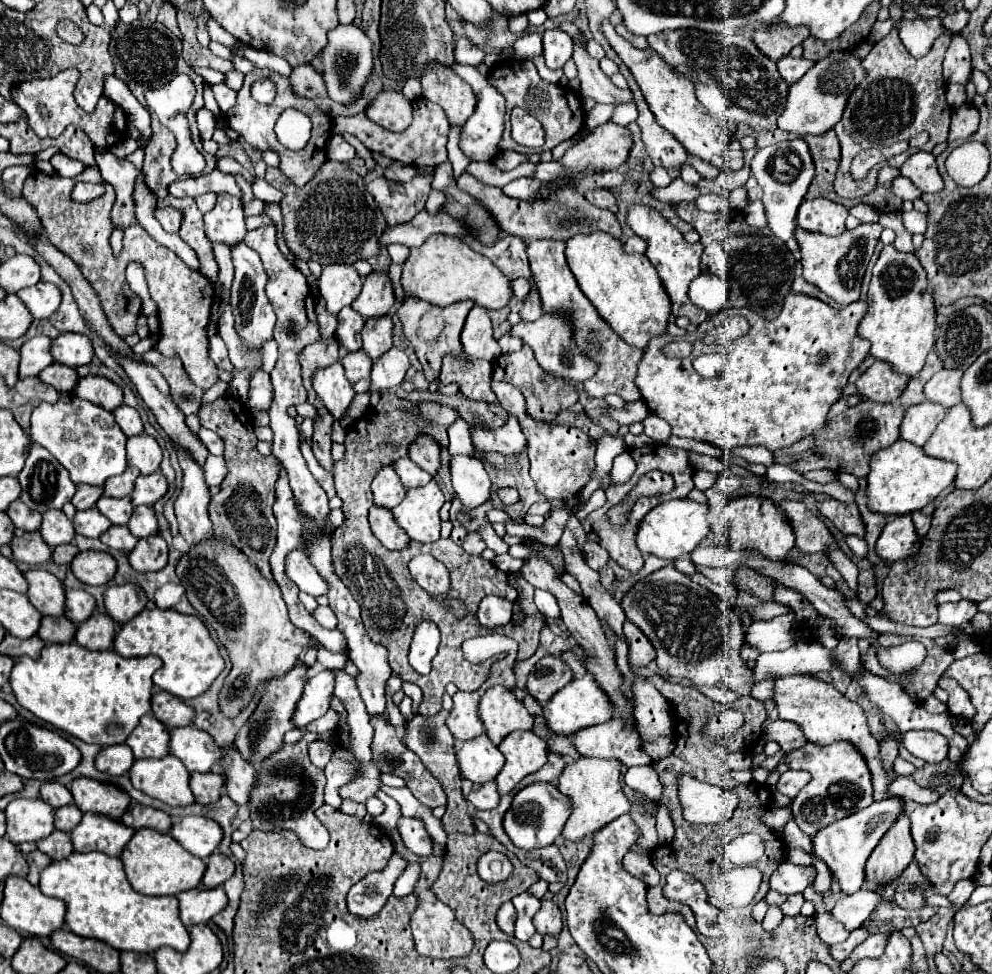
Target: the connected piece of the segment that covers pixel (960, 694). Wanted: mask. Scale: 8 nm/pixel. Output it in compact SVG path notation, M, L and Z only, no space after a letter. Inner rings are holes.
M941 677L938 685L941 689L947 691L949 695L949 703L947 703L947 709L953 717L957 719L967 719L971 721L975 717L975 707L967 695L965 689L961 689L957 683L951 683L952 679ZM945 684L951 684L951 687L945 687Z

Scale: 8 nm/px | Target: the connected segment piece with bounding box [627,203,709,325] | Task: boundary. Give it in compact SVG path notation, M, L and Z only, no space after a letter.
M635 203L635 205L627 207L627 225L637 235L643 235L645 241L649 243L645 255L655 265L655 269L657 269L657 273L661 277L661 283L663 283L665 291L669 293L669 299L673 303L673 307L671 307L673 315L675 317L685 315L685 317L689 317L689 321L693 325L703 323L709 317L709 313L705 309L699 309L697 305L691 305L691 299L687 297L689 283L699 275L699 259L703 255L703 245L701 243L695 243L695 245L687 243L685 237L677 231L677 227L673 227L657 209L641 205L641 203Z

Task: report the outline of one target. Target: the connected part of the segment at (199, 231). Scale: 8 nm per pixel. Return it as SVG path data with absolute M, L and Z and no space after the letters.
M167 195L165 199L159 199L159 203L157 203L157 209L163 209L163 207L173 207L183 215L183 219L181 219L181 239L197 253L199 263L201 263L199 271L207 279L217 279L219 269L217 269L213 251L211 251L211 241L207 239L205 229L203 229L203 213L197 209L195 201L191 197L179 199L179 197Z

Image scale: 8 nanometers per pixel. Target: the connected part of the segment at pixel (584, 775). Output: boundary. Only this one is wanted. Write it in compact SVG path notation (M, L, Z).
M579 757L571 765L567 765L559 777L559 789L573 799L571 817L565 823L563 837L571 841L579 841L585 835L593 835L597 829L607 825L609 821L629 813L631 803L621 791L619 775L623 763L617 759L595 759L595 757Z

